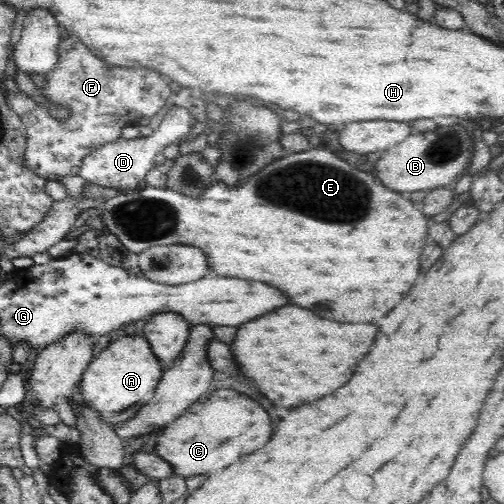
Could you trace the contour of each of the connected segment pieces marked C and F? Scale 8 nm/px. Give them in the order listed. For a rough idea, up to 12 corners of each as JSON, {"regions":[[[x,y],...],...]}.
{"regions":[[[211,388],[153,453],[174,474],[234,464],[272,436],[268,410]],[[78,38],[58,46],[44,97],[60,121],[7,90],[26,125],[24,165],[79,174],[86,154],[151,120],[168,75],[104,64]]]}

